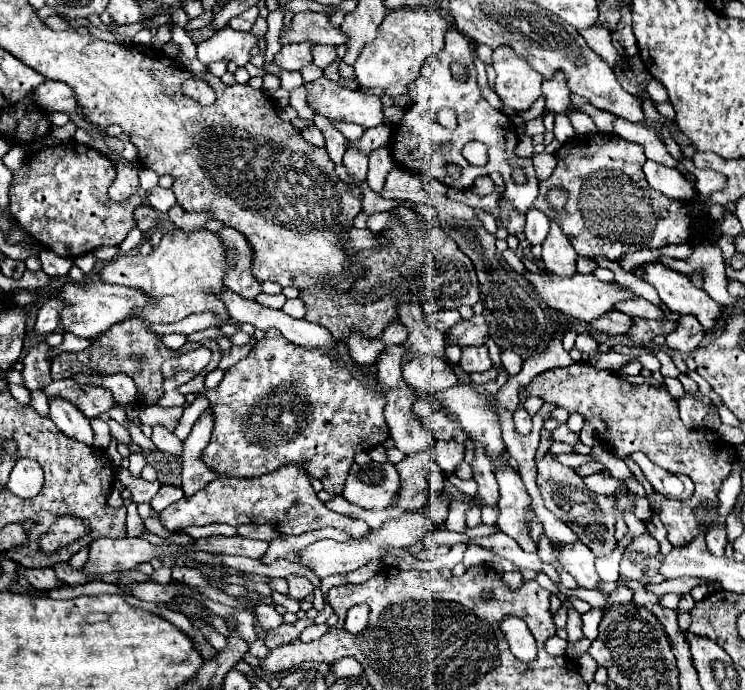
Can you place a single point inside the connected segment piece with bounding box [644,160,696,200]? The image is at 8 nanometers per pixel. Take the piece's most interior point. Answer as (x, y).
(669, 181)

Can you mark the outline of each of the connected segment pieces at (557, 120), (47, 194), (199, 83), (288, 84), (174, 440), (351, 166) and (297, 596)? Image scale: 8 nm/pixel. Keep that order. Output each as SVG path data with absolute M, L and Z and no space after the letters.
M554 114L554 136L560 144L566 144L574 138L574 128L566 114Z
M76 140L42 148L28 158L28 166L14 174L10 214L40 246L66 258L82 256L100 246L116 246L134 228L132 212L142 204L142 198L134 194L124 202L110 200L108 188L114 176L116 170L104 154Z
M190 78L184 82L184 94L194 98L196 102L204 104L204 106L210 106L214 104L214 90L204 82L204 80L196 80L196 78Z
M284 70L284 72L280 74L280 80L282 80L282 88L286 88L288 92L294 90L294 88L300 88L300 86L304 84L300 72L286 72L286 70Z
M156 426L150 440L156 444L158 450L162 452L168 452L172 456L182 456L182 440L174 434L174 432L168 432L164 426Z
M348 148L342 162L346 164L346 168L350 170L350 174L356 180L364 180L366 178L366 172L368 172L368 156L364 152L360 152L358 148Z
M286 576L286 582L288 582L288 598L294 600L304 600L314 590L312 582L304 576Z

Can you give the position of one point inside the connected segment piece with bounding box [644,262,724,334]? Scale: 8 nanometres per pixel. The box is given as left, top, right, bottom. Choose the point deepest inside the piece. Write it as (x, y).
(676, 291)

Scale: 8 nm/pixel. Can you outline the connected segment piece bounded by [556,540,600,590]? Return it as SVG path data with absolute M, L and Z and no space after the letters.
M580 540L578 544L558 544L558 560L562 560L562 568L574 576L578 586L596 588L600 582L594 568L594 554Z

